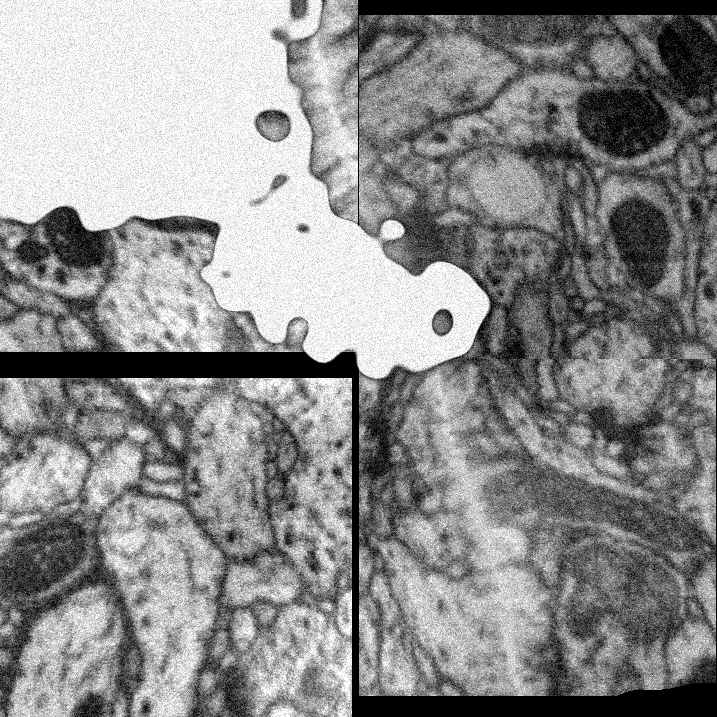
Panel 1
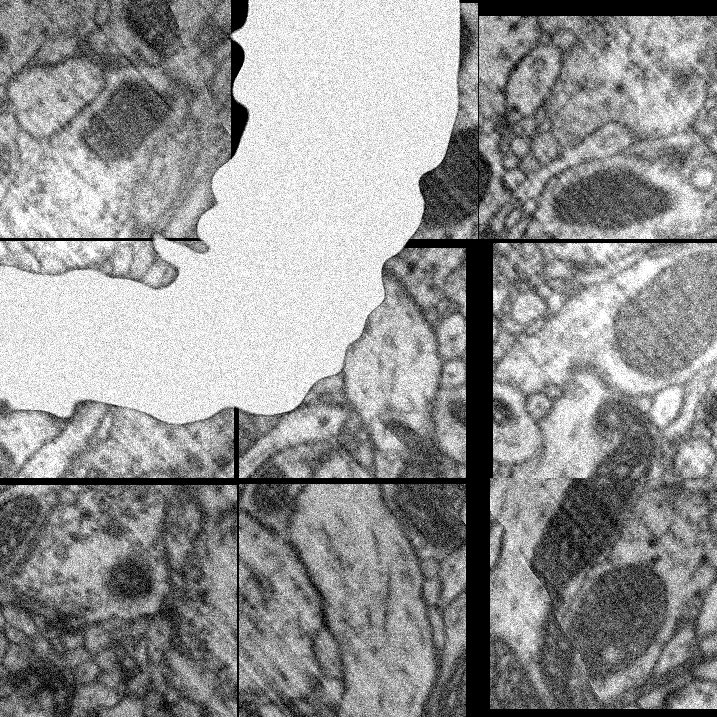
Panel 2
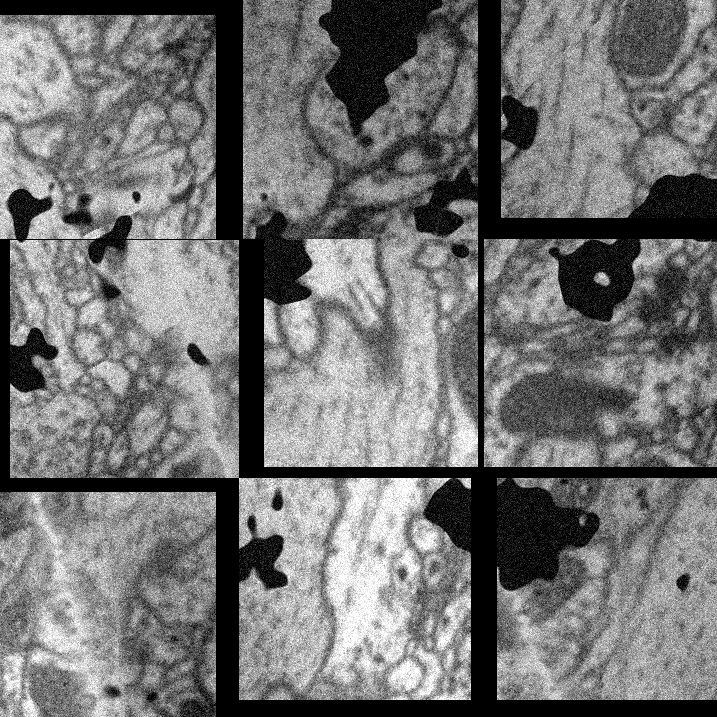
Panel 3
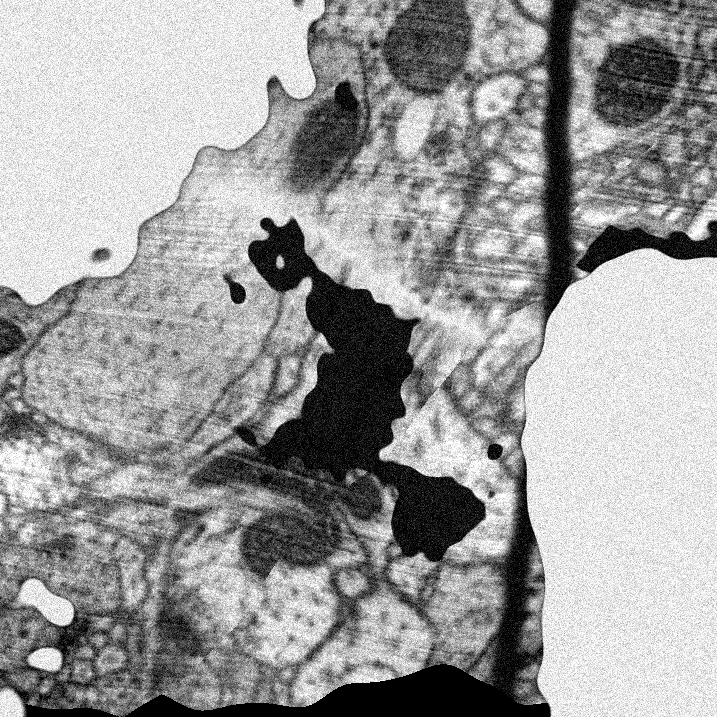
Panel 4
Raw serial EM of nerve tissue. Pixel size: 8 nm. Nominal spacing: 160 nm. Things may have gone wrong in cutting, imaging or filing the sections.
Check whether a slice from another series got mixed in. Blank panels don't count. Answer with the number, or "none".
1

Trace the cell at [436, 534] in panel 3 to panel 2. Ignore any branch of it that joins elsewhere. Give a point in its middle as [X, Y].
[529, 86]

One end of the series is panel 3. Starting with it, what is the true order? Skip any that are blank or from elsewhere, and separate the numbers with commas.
3, 2, 4

